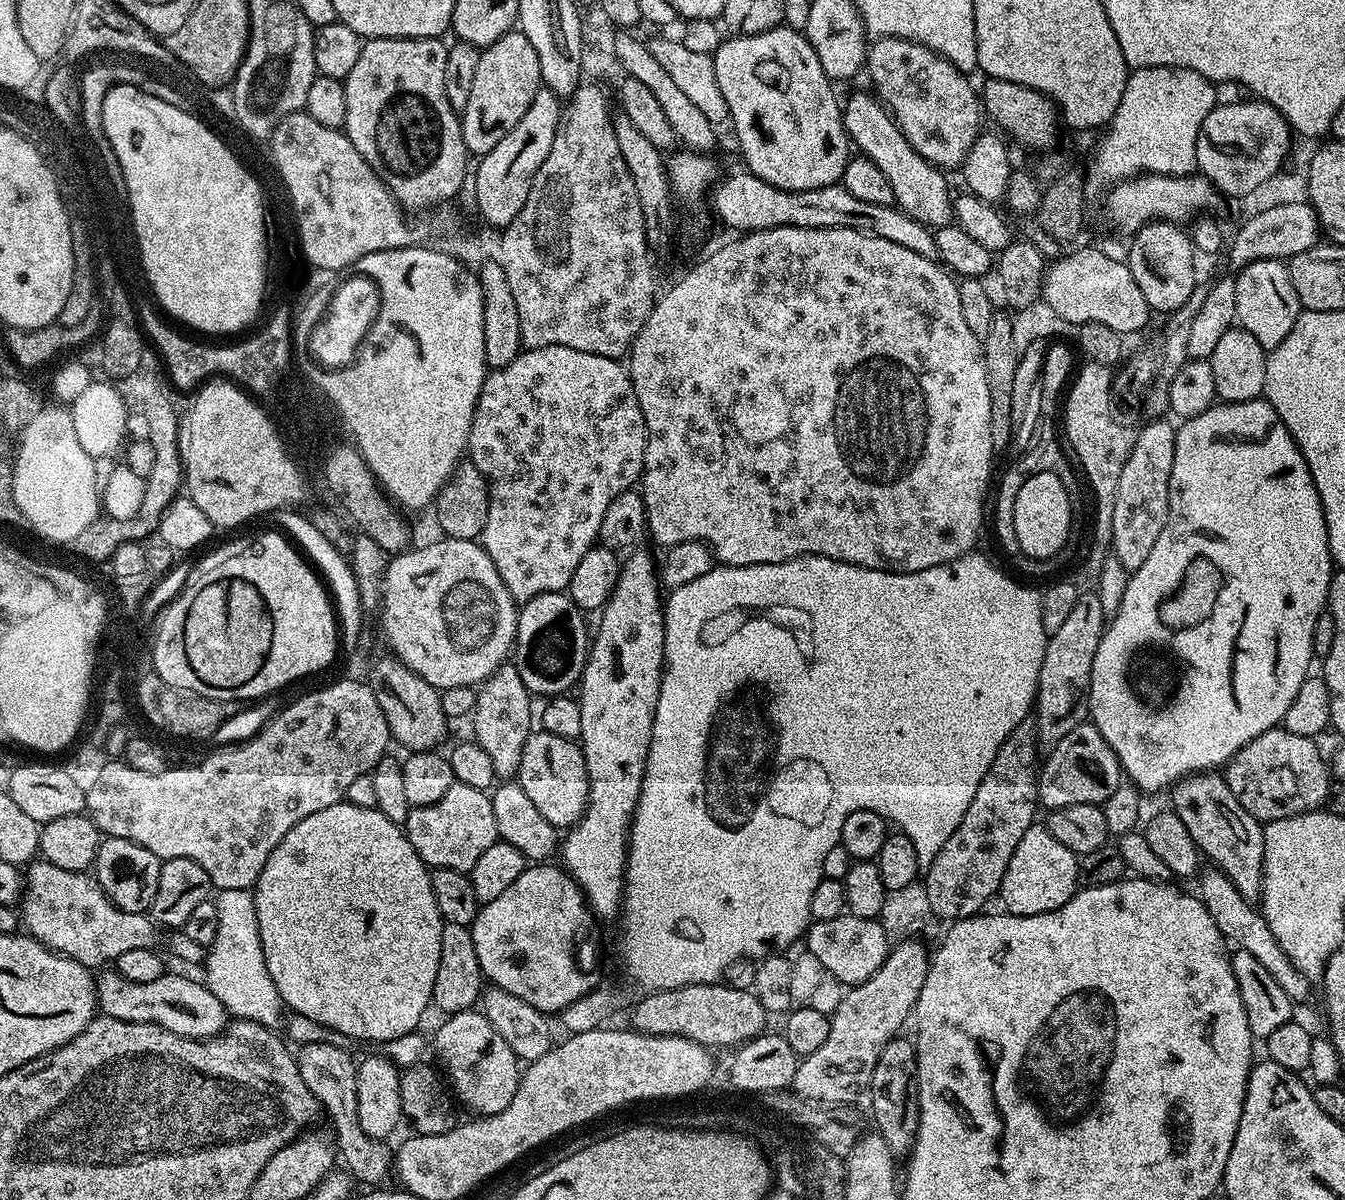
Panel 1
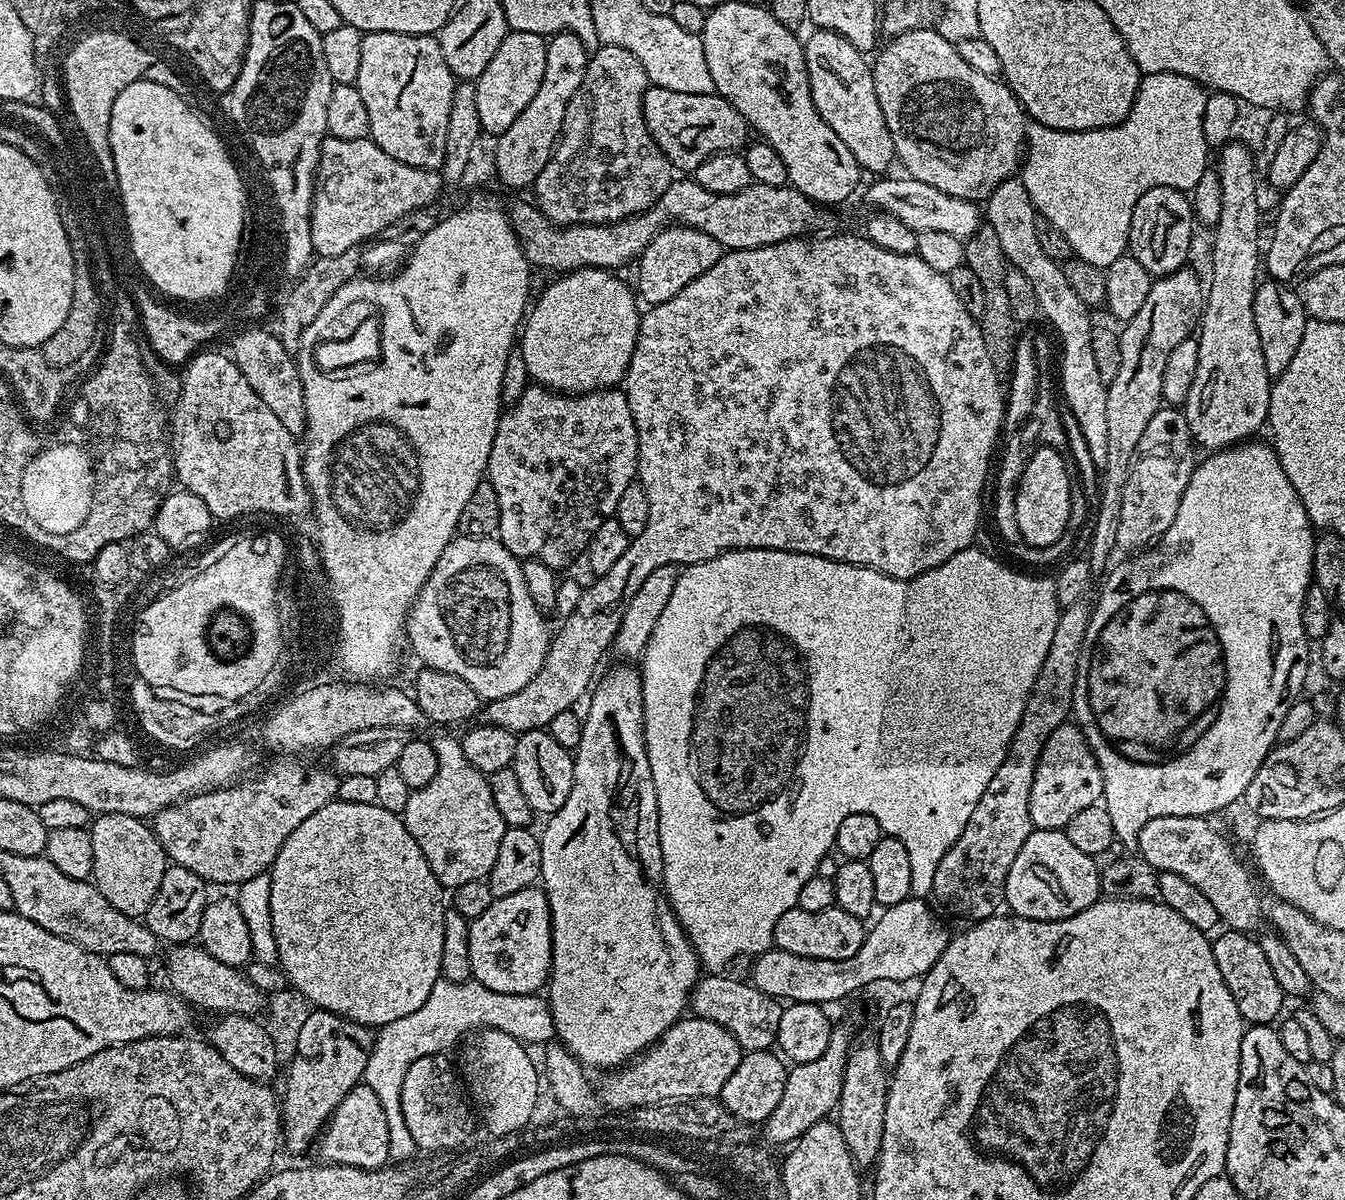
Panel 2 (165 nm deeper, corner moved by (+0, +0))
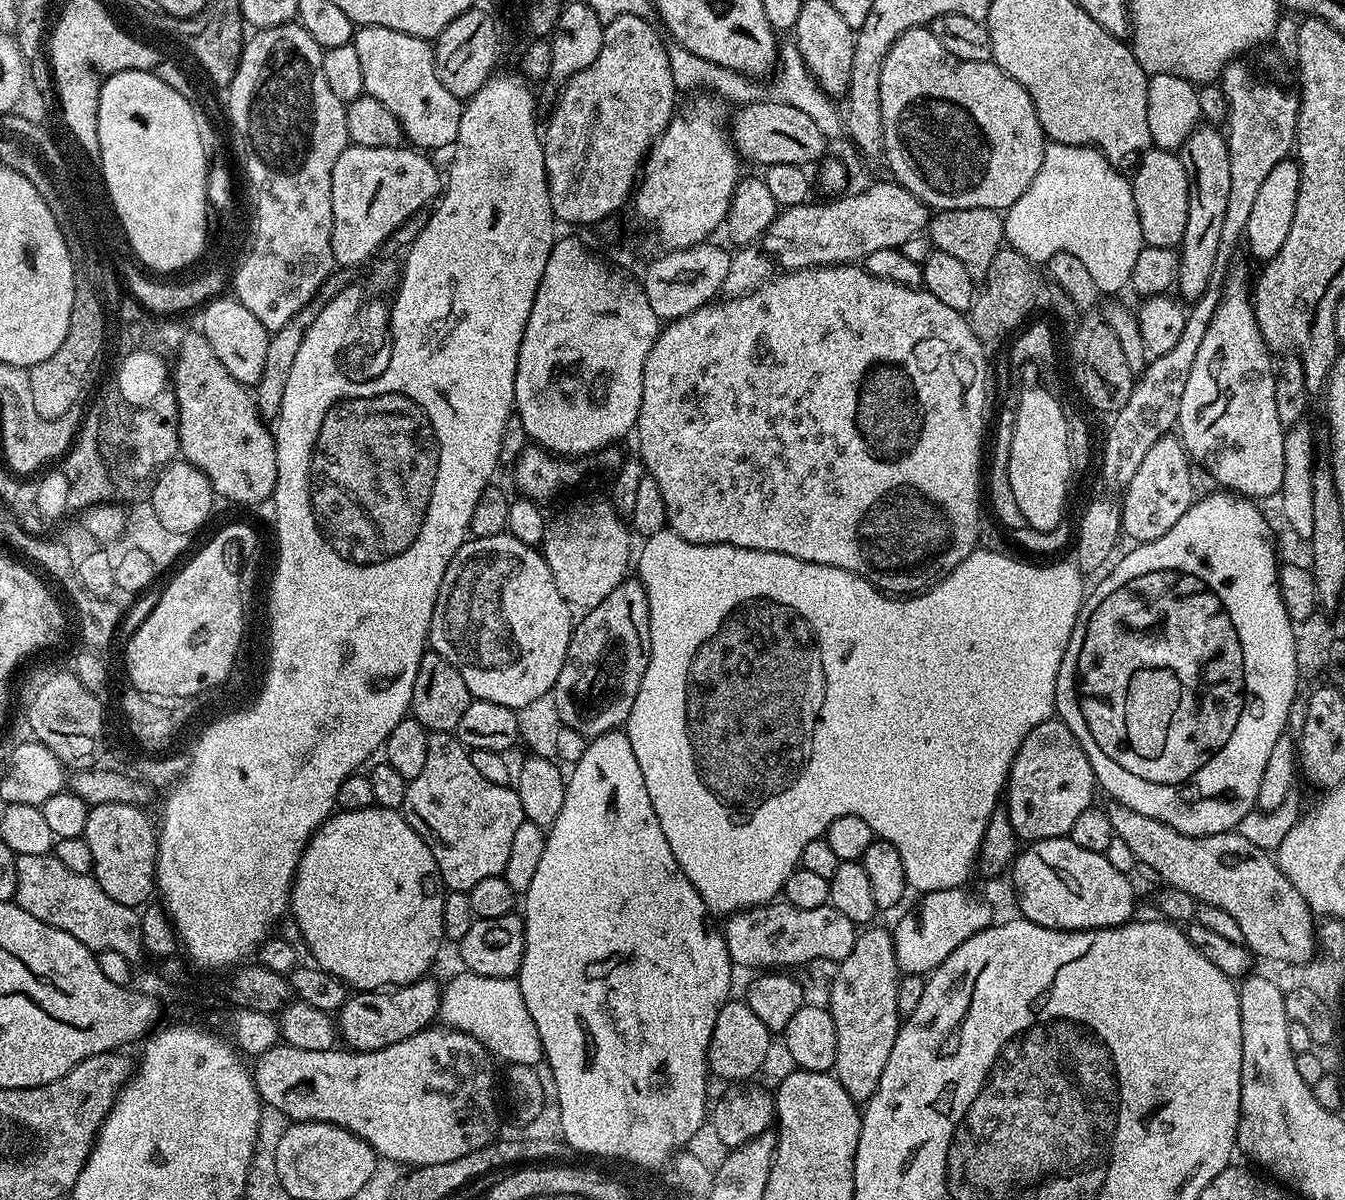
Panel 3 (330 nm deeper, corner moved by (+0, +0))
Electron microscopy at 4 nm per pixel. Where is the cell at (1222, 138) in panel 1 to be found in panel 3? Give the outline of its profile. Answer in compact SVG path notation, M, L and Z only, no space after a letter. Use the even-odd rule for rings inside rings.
M1233 271L1224 283L1220 304L1203 335L1202 346L1198 347L1186 390L1182 395L1178 435L1197 465L1200 464L1217 480L1221 489L1245 498L1265 498L1277 495L1282 486L1284 469L1285 425L1278 418L1278 406L1274 406L1273 353L1262 338L1262 330L1252 309L1250 284L1240 272Z

